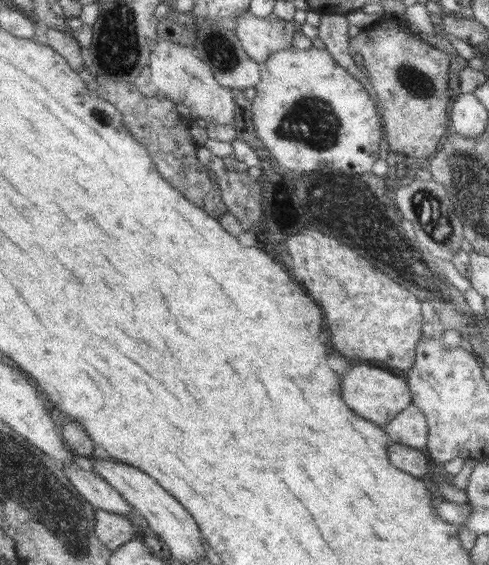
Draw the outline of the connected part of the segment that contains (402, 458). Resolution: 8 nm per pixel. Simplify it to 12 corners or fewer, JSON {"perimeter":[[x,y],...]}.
{"perimeter":[[389,442],[390,464],[416,478],[428,472],[425,451]]}

